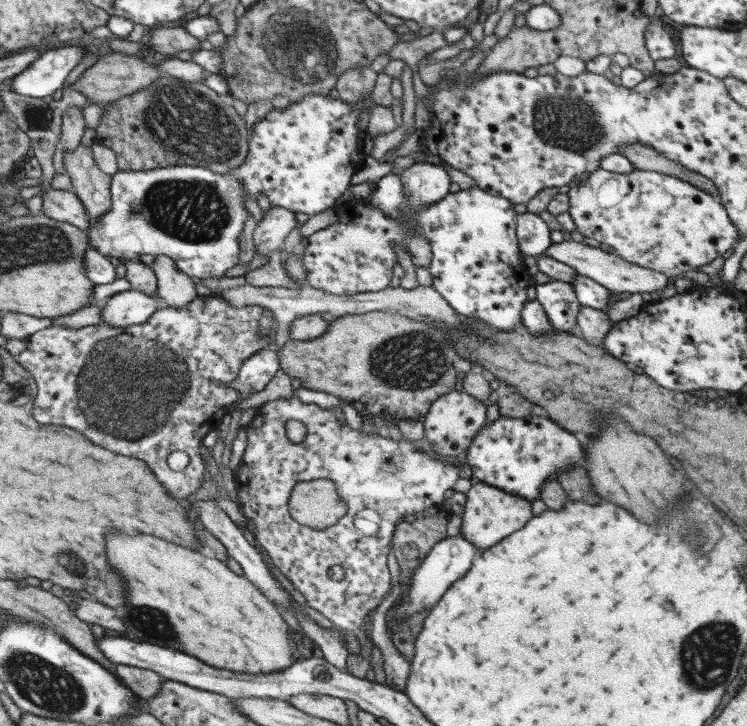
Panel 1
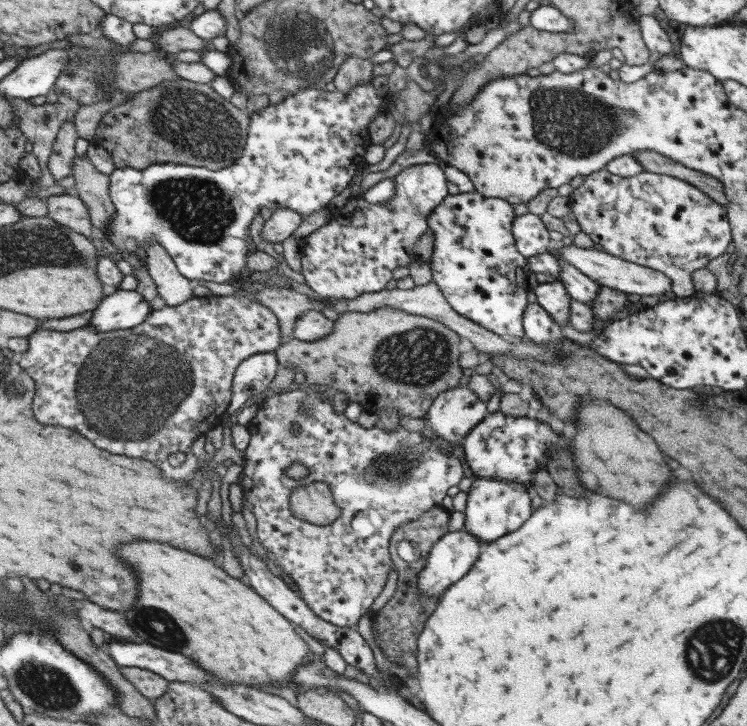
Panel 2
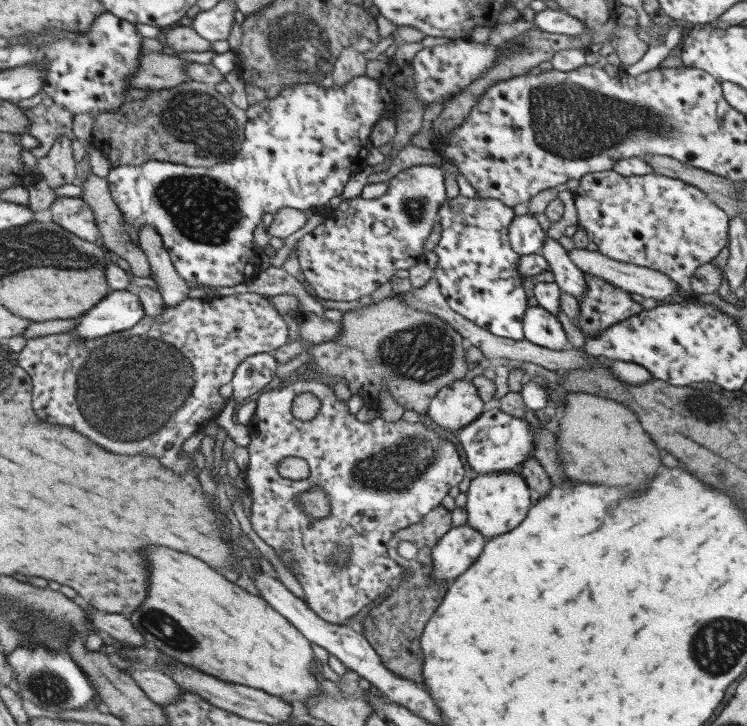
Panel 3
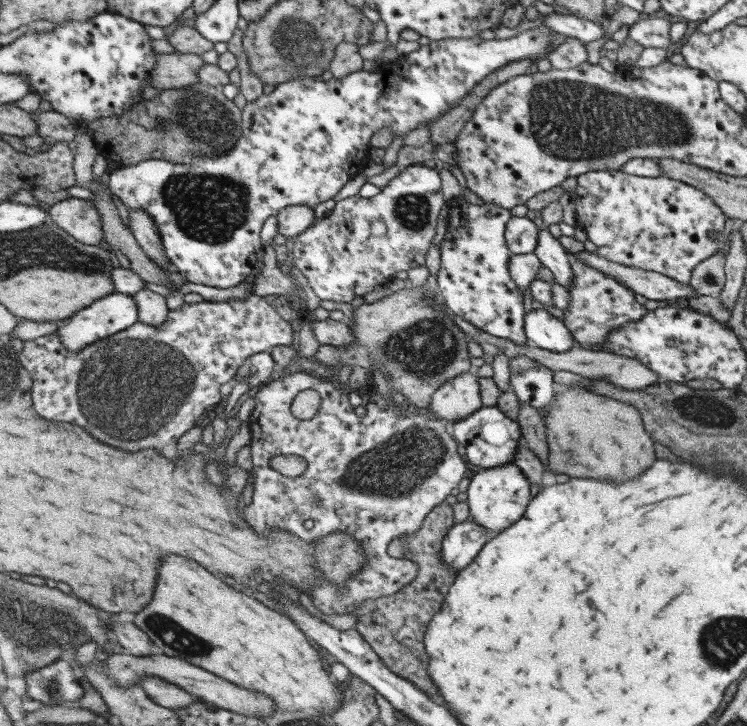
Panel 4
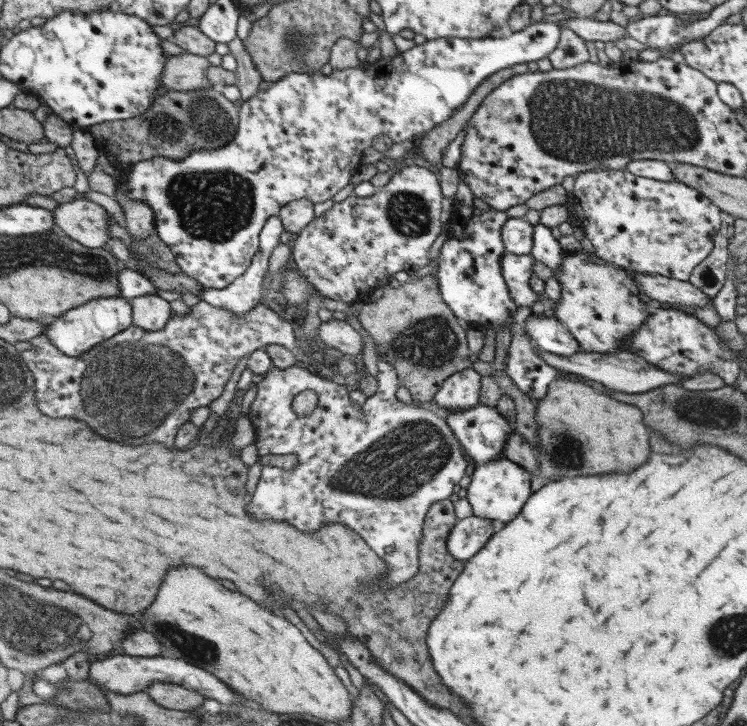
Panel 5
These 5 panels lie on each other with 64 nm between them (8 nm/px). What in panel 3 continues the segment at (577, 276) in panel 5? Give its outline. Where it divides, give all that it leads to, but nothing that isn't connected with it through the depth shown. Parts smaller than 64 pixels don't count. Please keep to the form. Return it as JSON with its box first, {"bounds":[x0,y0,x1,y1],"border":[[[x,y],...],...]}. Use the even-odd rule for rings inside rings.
{"bounds":[572,272,641,338],"border":[[[584,272],[587,280],[585,293],[578,299],[580,317],[572,322],[586,337],[596,338],[608,328],[640,314],[641,304],[626,292],[599,276]]]}

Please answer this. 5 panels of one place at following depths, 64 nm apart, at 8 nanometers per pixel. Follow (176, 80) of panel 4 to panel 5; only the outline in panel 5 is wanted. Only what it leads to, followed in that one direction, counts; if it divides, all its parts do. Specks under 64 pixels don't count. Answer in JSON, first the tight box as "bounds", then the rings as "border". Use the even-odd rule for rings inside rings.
{"bounds":[161,53,218,92],"border":[[[190,53],[168,55],[161,76],[161,86],[166,86],[171,91],[186,92],[202,88],[218,89],[206,78],[205,72],[210,65],[207,57],[203,56]]]}

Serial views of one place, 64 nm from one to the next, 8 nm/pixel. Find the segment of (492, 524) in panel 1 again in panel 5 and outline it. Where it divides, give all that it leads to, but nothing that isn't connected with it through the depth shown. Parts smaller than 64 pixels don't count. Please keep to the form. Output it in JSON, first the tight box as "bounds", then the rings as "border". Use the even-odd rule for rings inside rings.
{"bounds":[467,456,533,526],"border":[[[504,456],[486,464],[477,465],[467,487],[467,499],[471,504],[473,515],[492,520],[500,526],[508,524],[520,514],[524,503],[533,493],[530,489],[530,477],[530,472]]]}

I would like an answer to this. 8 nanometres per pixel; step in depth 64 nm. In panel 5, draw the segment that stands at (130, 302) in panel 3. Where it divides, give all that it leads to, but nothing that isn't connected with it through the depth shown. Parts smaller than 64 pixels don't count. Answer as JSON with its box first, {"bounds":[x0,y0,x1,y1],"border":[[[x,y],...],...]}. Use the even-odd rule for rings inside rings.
{"bounds":[42,295,132,358],"border":[[[121,295],[116,298],[93,299],[80,307],[68,310],[64,315],[48,322],[42,336],[60,352],[72,358],[83,355],[96,344],[116,336],[132,325],[132,306]]]}

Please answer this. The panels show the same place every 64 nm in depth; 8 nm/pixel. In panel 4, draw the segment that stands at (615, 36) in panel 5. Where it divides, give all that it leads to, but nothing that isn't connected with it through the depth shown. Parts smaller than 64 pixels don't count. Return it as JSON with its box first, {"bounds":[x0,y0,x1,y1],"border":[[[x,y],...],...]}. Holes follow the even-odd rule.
{"bounds":[542,13,606,43],"border":[[[550,13],[542,15],[542,24],[551,28],[558,36],[573,36],[583,43],[598,40],[604,37],[606,29],[595,22],[590,22],[584,18],[574,15],[564,15],[561,13]]]}

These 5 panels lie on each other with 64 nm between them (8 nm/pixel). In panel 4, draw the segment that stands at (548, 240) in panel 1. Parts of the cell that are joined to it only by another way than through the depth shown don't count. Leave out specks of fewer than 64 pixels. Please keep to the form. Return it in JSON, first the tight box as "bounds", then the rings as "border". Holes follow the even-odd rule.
{"bounds":[505,217,539,255],"border":[[[514,217],[505,230],[506,244],[514,255],[533,253],[538,244],[539,228],[528,217]]]}

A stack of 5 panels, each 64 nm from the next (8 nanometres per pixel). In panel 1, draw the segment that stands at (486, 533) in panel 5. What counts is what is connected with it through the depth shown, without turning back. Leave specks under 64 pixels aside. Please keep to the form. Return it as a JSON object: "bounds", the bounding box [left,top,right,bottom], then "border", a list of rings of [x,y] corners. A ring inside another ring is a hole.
{"bounds":[395,534,478,622],"border":[[[460,534],[454,537],[447,536],[444,540],[437,542],[412,575],[413,579],[408,595],[395,610],[395,620],[403,622],[411,614],[433,607],[456,580],[460,580],[468,573],[476,551],[478,551],[478,548]]]}

